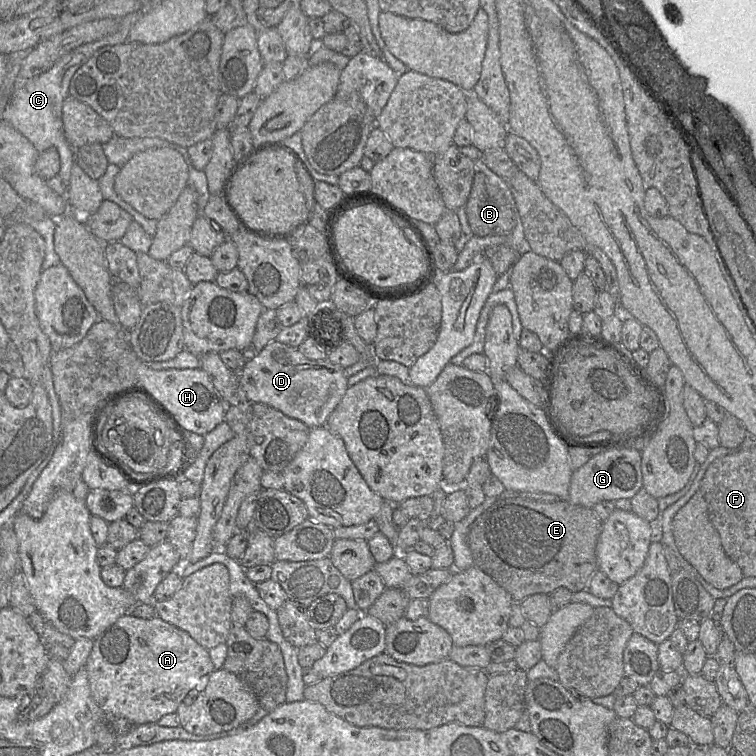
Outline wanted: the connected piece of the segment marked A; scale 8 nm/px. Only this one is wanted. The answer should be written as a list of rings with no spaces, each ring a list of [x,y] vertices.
[[[125,615],[94,639],[86,670],[92,697],[106,715],[123,717],[135,725],[142,725],[175,713],[188,693],[197,691],[215,668],[208,650],[186,631],[157,615],[151,619]]]

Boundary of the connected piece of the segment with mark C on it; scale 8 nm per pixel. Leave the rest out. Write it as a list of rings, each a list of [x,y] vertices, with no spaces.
[[[130,13],[120,19],[119,29],[102,39],[82,44],[61,56],[47,71],[32,78],[17,76],[10,99],[3,111],[2,119],[11,124],[26,137],[37,149],[43,152],[55,148],[59,154],[59,177],[64,185],[69,184],[70,172],[75,162],[75,150],[65,138],[62,121],[62,104],[68,96],[69,84],[77,69],[85,63],[98,49],[127,42],[127,37],[134,23],[143,13]]]

